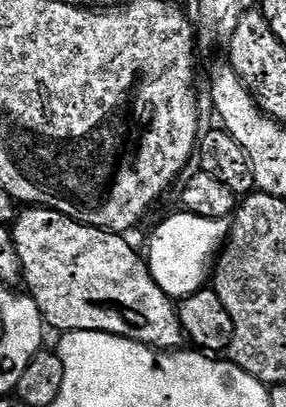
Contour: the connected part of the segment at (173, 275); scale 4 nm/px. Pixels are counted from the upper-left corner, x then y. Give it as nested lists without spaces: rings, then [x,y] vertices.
[[[186,210],[180,214],[163,220],[154,229],[149,239],[149,255],[147,251],[149,272],[155,277],[155,285],[159,285],[159,289],[174,301],[186,299],[210,282],[231,226],[229,219],[199,217]]]

